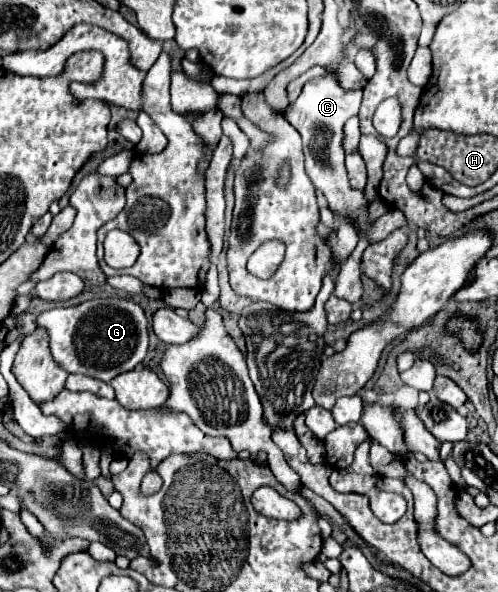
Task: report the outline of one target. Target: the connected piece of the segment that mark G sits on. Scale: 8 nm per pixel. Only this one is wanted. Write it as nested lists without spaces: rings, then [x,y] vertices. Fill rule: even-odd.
[[[94,297],[74,307],[54,307],[50,311],[44,311],[36,317],[36,323],[38,327],[46,329],[50,337],[50,351],[68,373],[82,373],[100,381],[112,381],[116,375],[132,371],[136,365],[140,365],[148,353],[148,319],[144,315],[144,309],[132,299]]]

